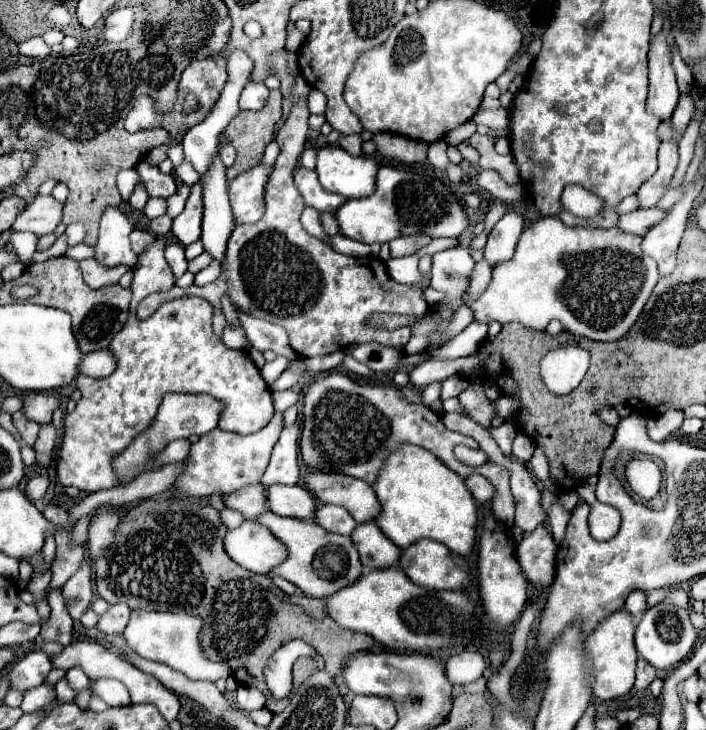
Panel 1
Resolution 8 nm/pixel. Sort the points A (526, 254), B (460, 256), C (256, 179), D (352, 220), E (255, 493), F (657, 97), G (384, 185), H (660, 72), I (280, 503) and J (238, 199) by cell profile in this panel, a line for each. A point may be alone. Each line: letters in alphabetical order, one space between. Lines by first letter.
A
B
C J
D G
E
F H
I

